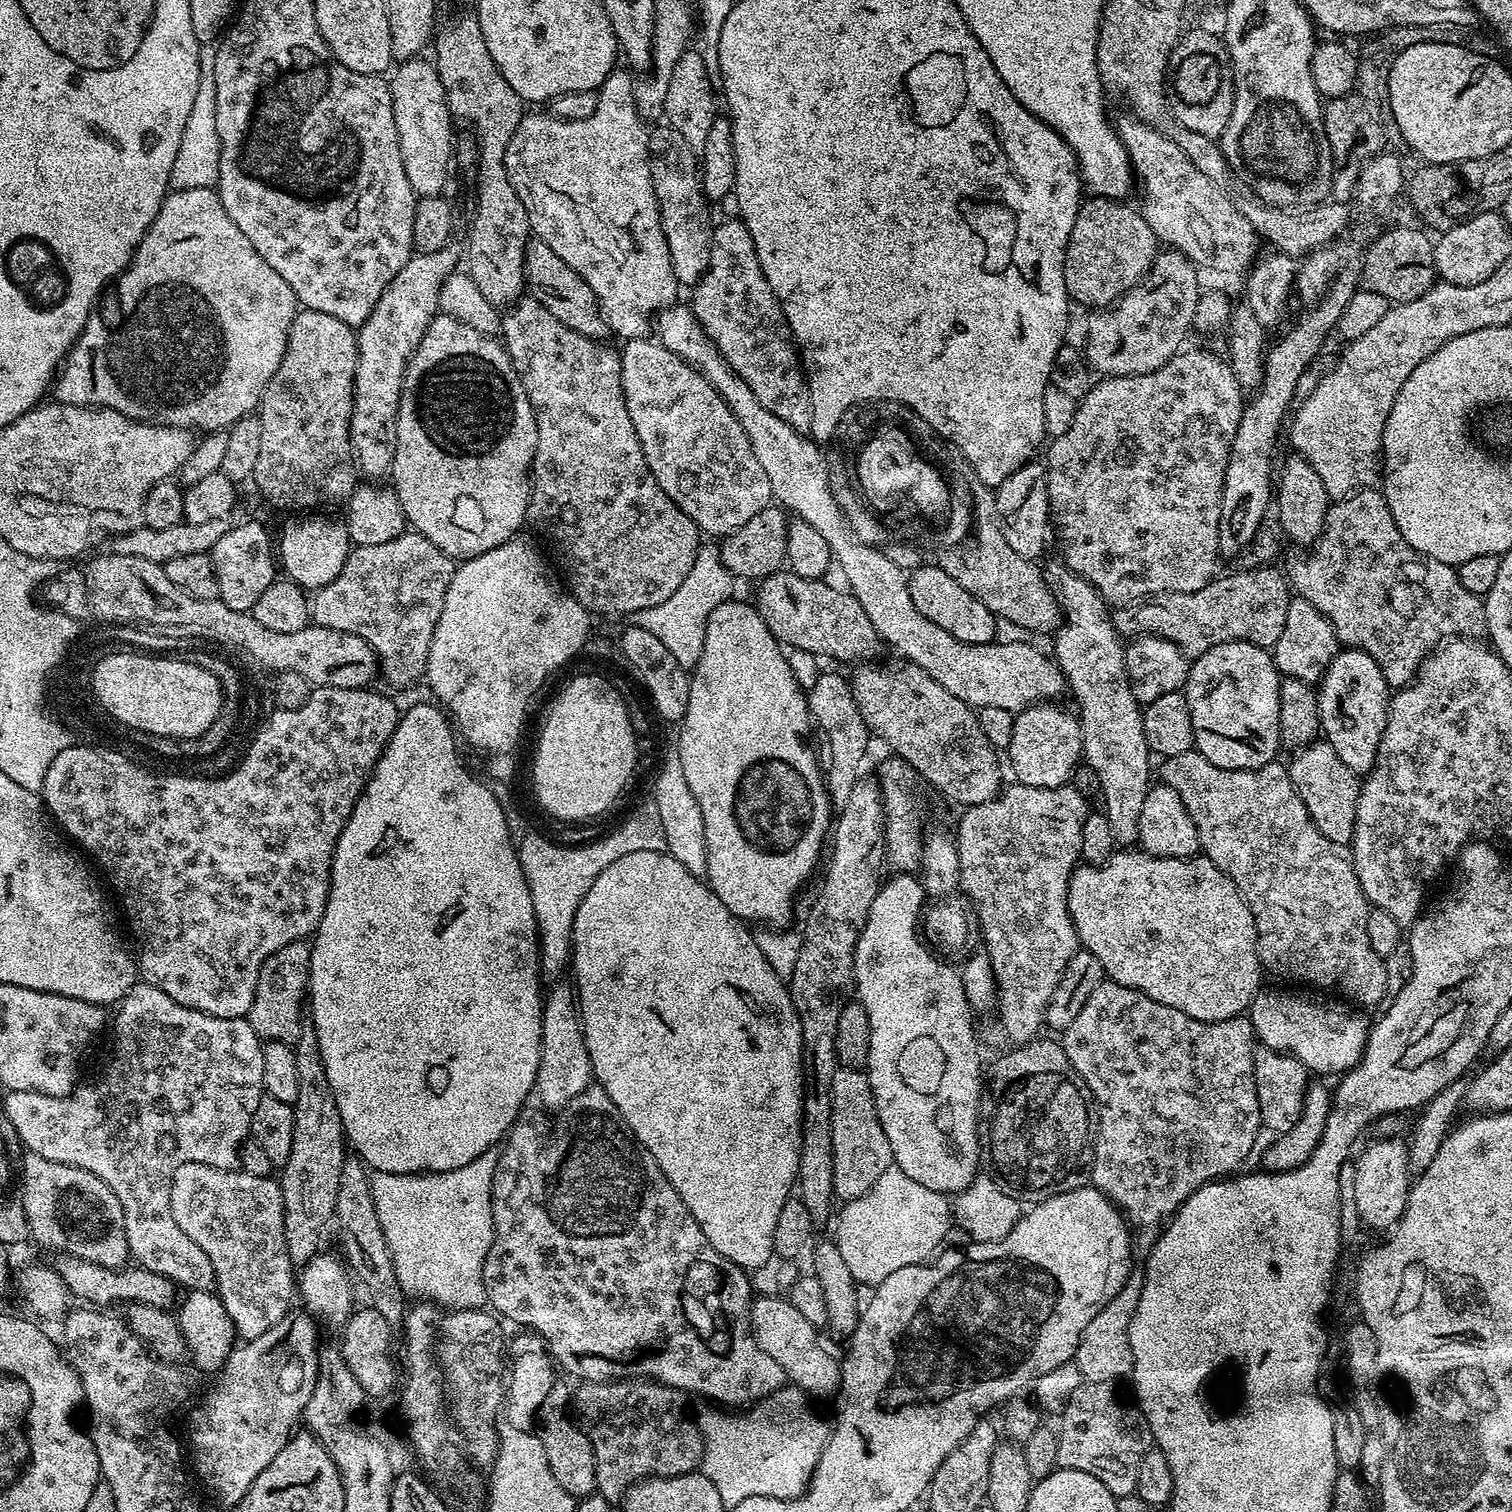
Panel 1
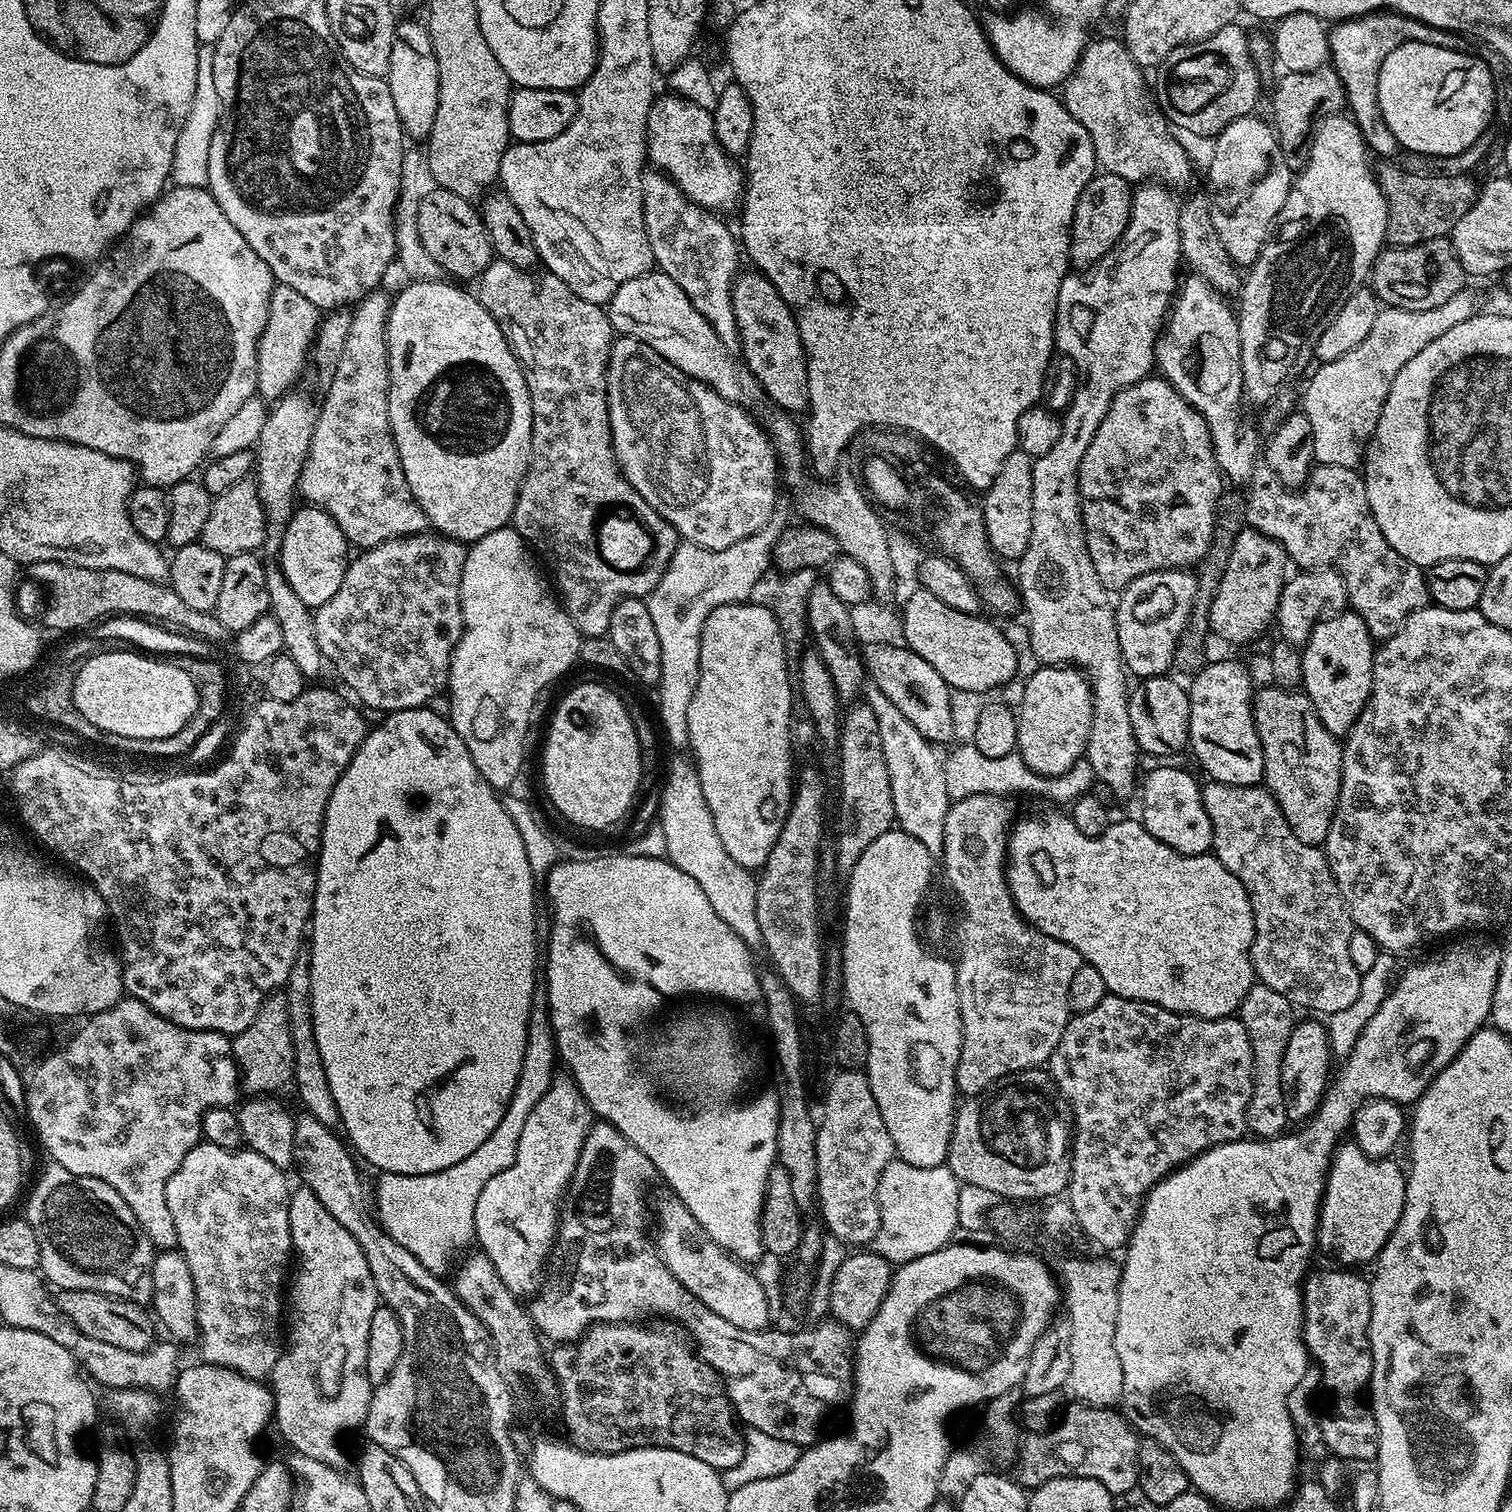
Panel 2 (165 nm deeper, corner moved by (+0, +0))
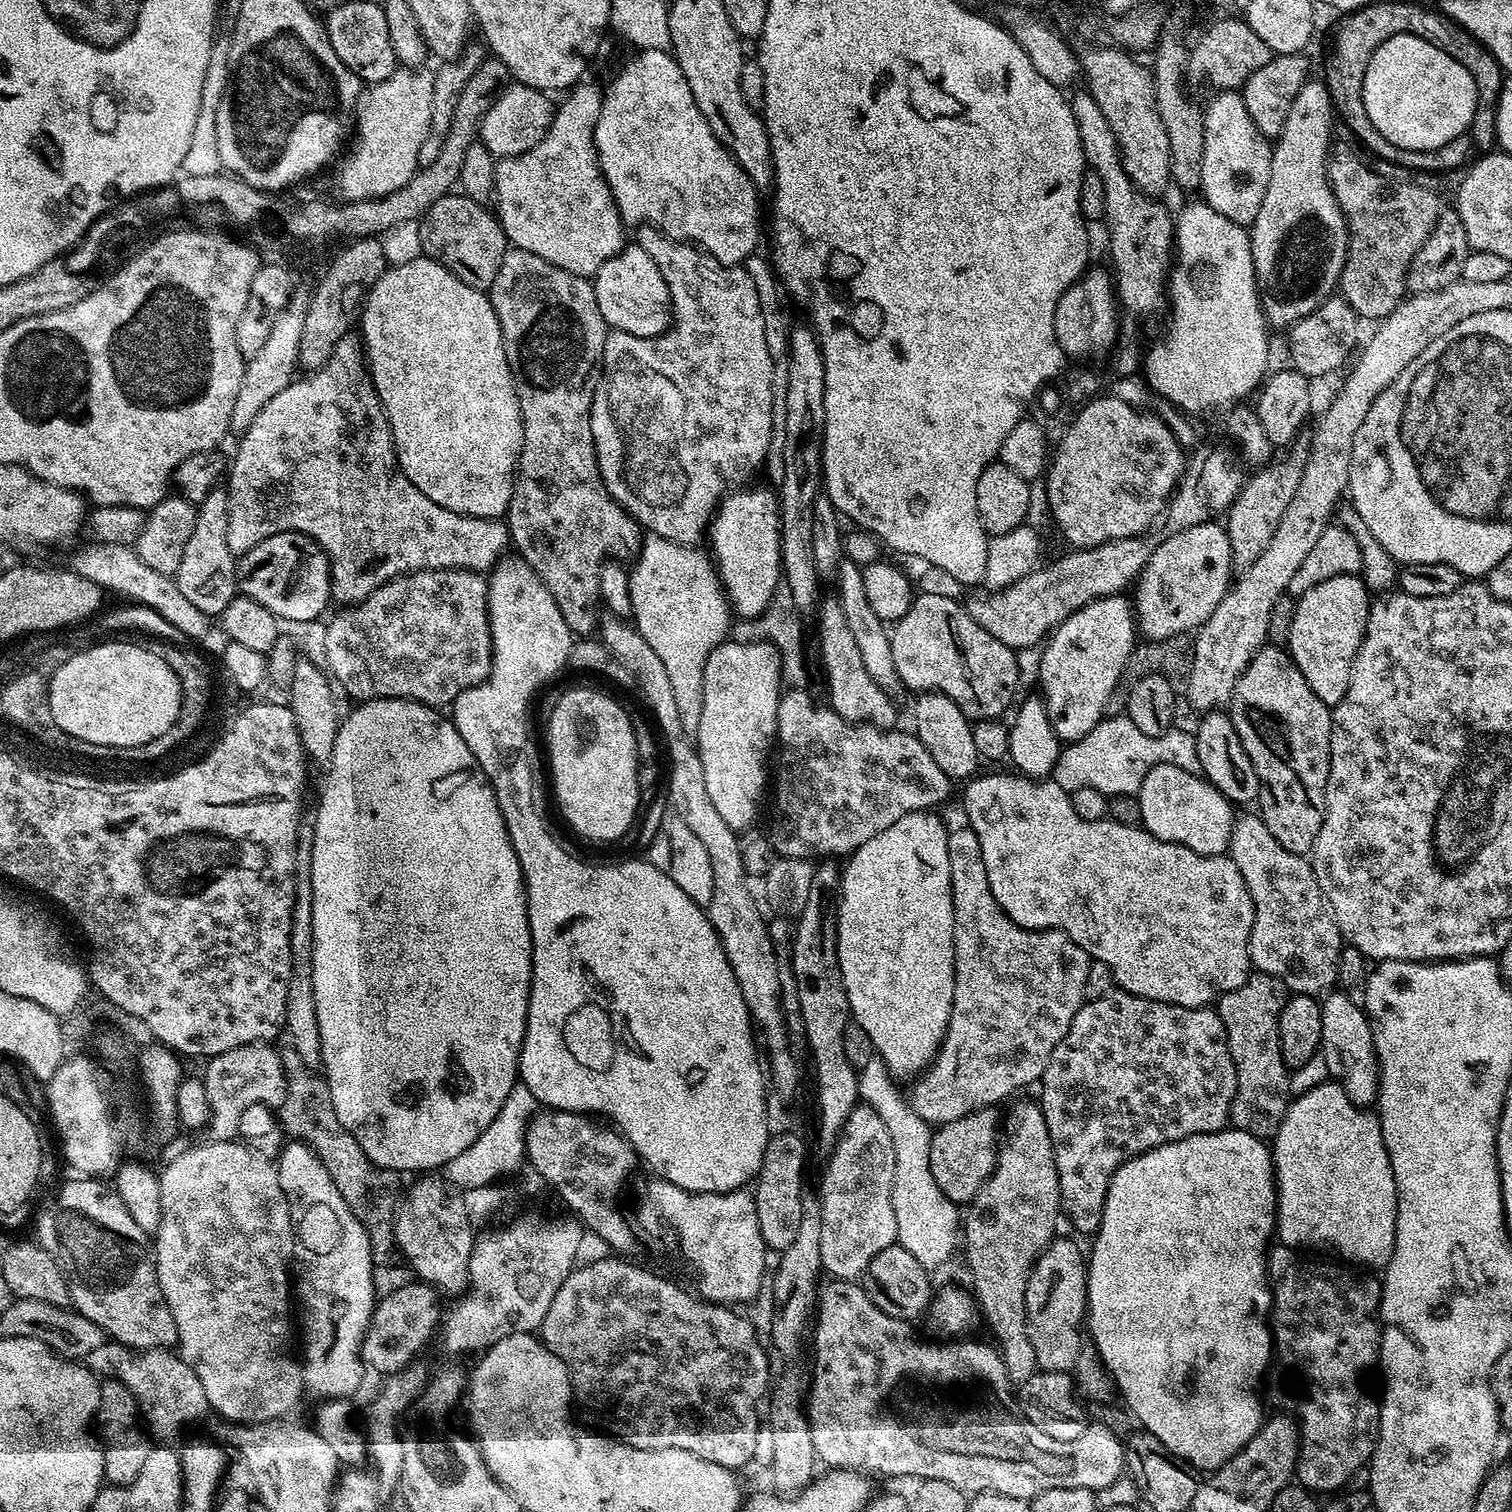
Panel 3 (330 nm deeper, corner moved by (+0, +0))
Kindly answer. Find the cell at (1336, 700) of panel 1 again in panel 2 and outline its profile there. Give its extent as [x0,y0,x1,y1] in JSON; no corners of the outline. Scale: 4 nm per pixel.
[1300,610,1374,738]

